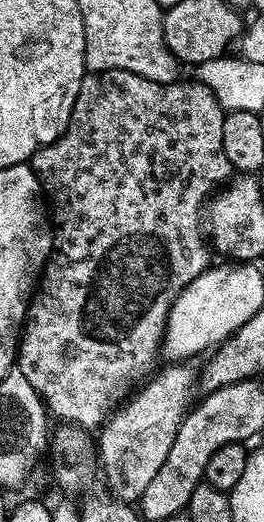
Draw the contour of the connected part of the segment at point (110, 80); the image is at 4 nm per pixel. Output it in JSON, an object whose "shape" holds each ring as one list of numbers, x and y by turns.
{"shape":[[125,69,92,71,84,74,81,89,77,93,77,101,71,110,69,125,55,143,50,143,48,147,40,147,29,160,29,166,35,170,42,194,49,204,49,223,53,228,53,234,51,255,47,258,41,278,27,304,27,321,23,324,23,334,19,341,17,368,39,394,46,410,54,418,56,415,56,420,76,423,78,427,88,429,102,428,120,401,132,390,131,385,135,379,142,380,152,374,156,366,155,358,158,360,161,355,163,334,167,328,167,315,171,312,173,301,202,271,212,266,212,252,205,246,205,227,201,222,201,216,204,214,208,200,233,175,233,169,225,157,225,149,221,141,225,112,210,89,203,83,183,82,149,81]]}

